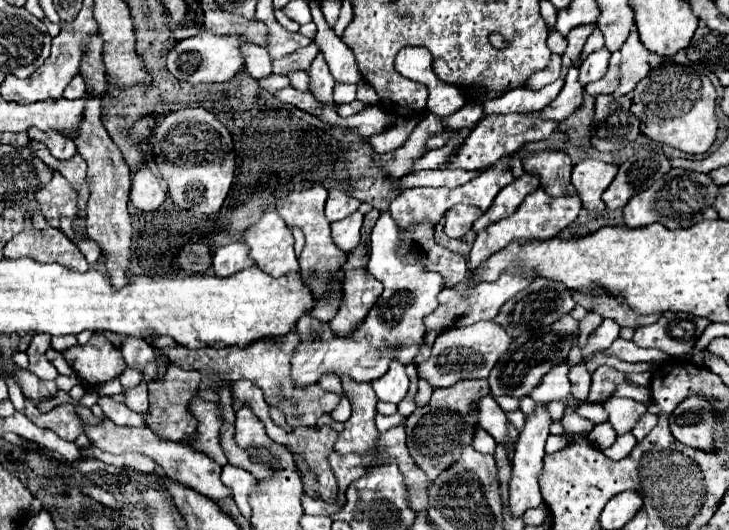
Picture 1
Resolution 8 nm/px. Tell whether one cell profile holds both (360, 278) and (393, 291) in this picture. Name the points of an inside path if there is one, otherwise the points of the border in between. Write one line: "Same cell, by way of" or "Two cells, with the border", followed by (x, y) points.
Two cells, with the border (329, 322), (334, 333), (347, 336), (364, 320), (364, 317), (367, 317), (368, 311), (383, 293), (382, 283), (367, 268), (371, 255), (371, 246)

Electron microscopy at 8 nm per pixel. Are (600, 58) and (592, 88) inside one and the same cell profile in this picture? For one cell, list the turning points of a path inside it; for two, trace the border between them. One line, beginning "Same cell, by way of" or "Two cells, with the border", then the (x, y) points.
Two cells, with the border (584, 86), (588, 85), (588, 83), (593, 83), (594, 81), (597, 81), (598, 79), (604, 77), (608, 70), (611, 54)

